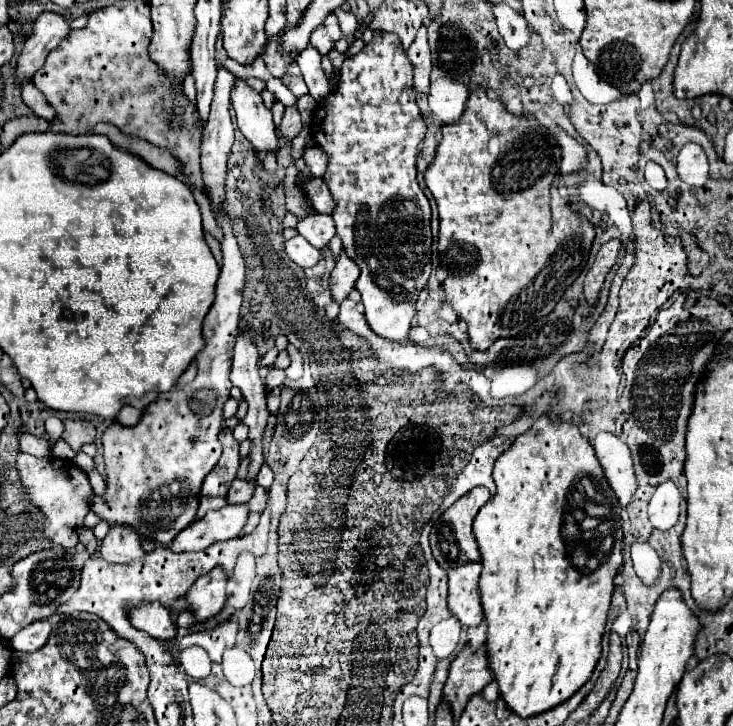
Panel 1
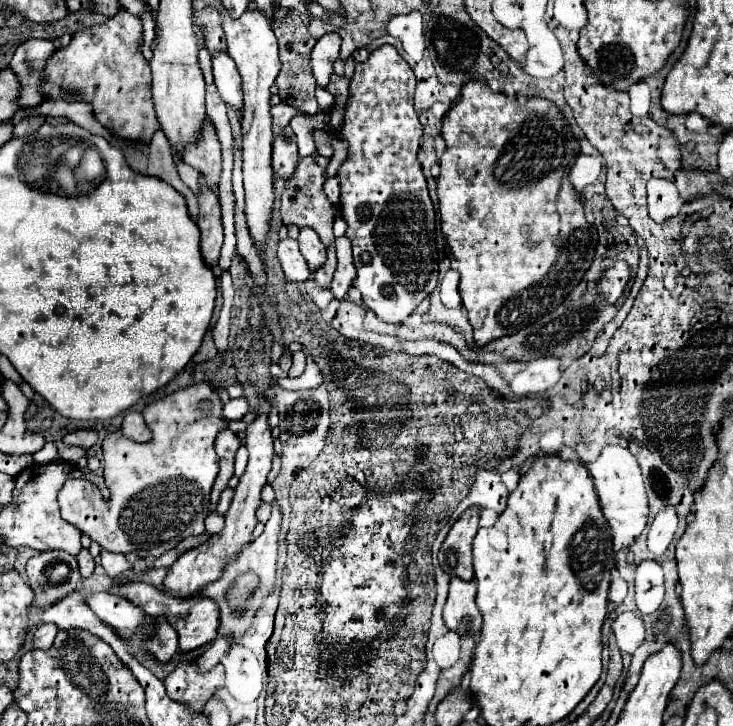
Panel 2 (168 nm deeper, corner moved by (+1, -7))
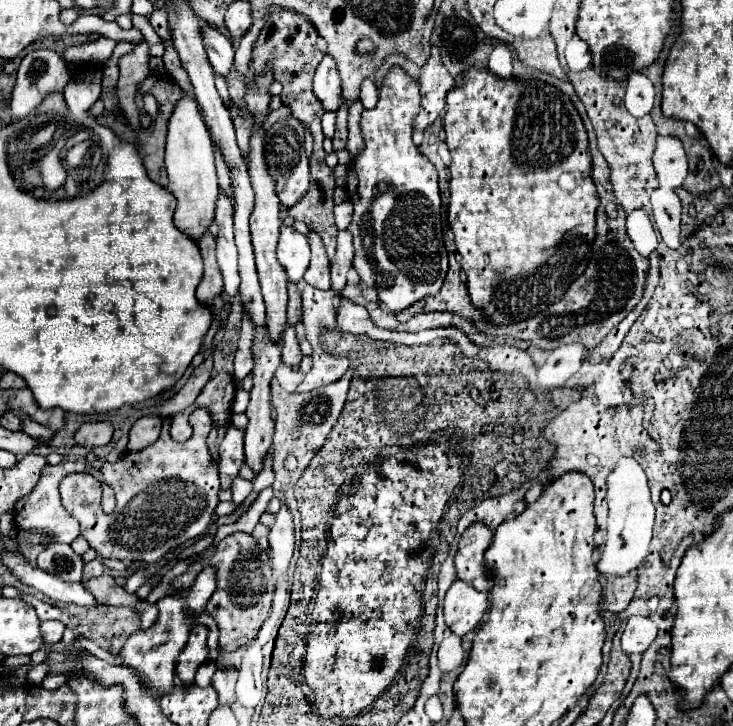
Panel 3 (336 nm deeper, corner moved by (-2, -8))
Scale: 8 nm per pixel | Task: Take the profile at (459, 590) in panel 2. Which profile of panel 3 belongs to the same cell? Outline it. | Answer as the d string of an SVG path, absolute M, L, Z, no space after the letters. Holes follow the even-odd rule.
M456 580L450 586L444 600L444 618L454 634L464 636L470 630L474 630L482 622L486 612L488 612L488 594L478 592L476 588L472 588L462 580Z

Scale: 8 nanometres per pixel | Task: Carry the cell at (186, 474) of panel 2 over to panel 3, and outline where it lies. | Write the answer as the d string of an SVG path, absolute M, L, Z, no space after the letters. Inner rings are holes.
M204 408L194 410L190 417L190 424L193 427L192 438L184 444L174 442L168 436L168 426L170 420L164 420L162 434L160 438L140 450L140 452L126 452L118 462L102 464L102 476L108 480L108 484L116 492L116 510L112 514L104 514L100 506L100 482L94 476L74 472L68 478L60 482L60 496L62 496L62 506L70 516L74 516L80 522L80 534L86 538L92 550L96 550L102 558L112 558L112 560L142 560L142 562L158 562L162 560L172 548L192 542L204 534L204 530L212 522L214 508L218 504L218 490L220 490L220 480L218 480L218 466L214 464L208 446L206 446L206 436L212 428L210 414Z

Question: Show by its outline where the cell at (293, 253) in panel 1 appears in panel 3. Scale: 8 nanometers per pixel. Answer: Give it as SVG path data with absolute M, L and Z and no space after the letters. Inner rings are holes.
M280 226L280 240L276 246L276 258L288 272L292 282L300 282L308 268L308 240L292 226Z

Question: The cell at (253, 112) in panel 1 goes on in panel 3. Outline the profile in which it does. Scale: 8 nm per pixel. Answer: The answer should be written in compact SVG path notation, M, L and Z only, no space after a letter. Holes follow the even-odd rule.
M210 24L200 28L200 32L202 32L204 48L214 72L226 76L234 66L234 48L230 38L224 34L224 30Z

